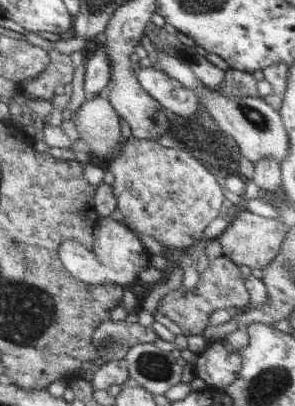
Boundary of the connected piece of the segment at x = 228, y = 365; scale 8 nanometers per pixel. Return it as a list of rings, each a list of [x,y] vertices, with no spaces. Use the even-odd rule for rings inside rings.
[[[207,343],[207,349],[197,355],[193,365],[193,375],[201,379],[207,387],[221,389],[237,379],[237,371],[241,367],[241,359],[237,353],[225,351],[223,343],[213,345]]]

